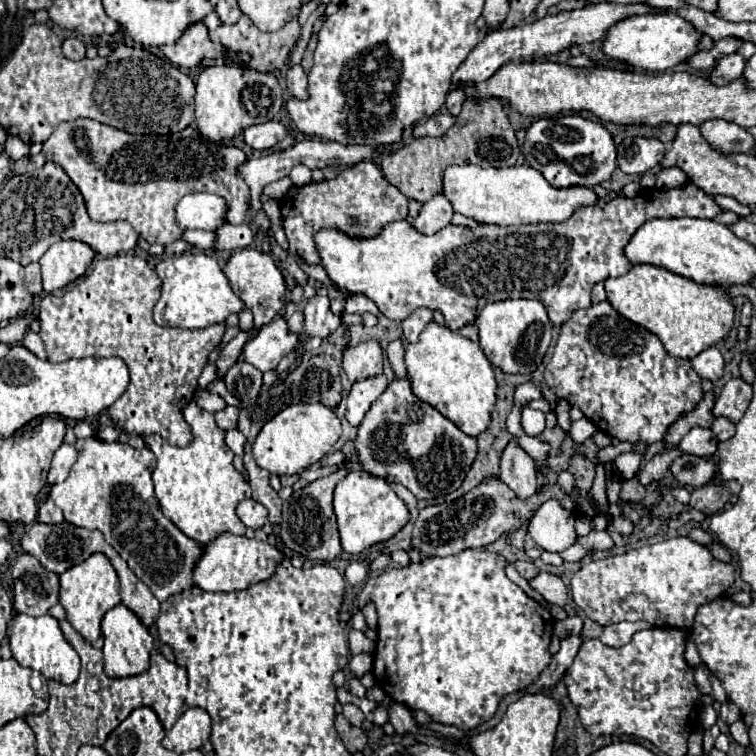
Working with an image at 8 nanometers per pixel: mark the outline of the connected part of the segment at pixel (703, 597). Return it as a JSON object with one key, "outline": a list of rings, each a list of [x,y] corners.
{"outline":[[[667,538],[659,544],[629,550],[621,556],[591,560],[571,578],[575,604],[601,626],[617,622],[649,622],[659,628],[689,628],[699,604],[727,594],[733,584],[733,566],[719,562],[711,552],[689,538]]]}

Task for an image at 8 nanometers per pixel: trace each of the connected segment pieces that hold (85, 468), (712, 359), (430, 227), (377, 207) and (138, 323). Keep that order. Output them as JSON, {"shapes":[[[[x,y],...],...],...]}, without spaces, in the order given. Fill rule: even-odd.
{"shapes":[[[[99,438],[77,440],[79,460],[73,464],[67,480],[51,486],[49,498],[63,510],[67,522],[101,530],[105,540],[127,560],[137,578],[149,586],[159,602],[193,586],[193,570],[203,556],[203,544],[187,538],[171,520],[167,520],[153,492],[151,472],[157,464],[155,454],[145,446],[141,450],[121,442],[103,442]]],[[[711,346],[711,348],[703,350],[701,354],[697,354],[695,358],[691,358],[691,366],[695,368],[695,372],[701,378],[707,378],[707,380],[715,382],[715,380],[719,380],[723,376],[725,362],[723,362],[721,352],[715,346]]],[[[435,194],[431,200],[427,200],[421,206],[419,216],[413,220],[413,228],[423,234],[435,234],[449,224],[451,216],[453,216],[453,208],[447,202],[447,198]]],[[[359,162],[343,170],[335,180],[293,186],[289,194],[279,200],[279,206],[291,250],[301,254],[309,264],[319,264],[313,242],[317,230],[339,228],[341,232],[355,238],[371,238],[377,236],[385,224],[403,220],[407,216],[407,202],[409,198],[405,198],[395,186],[391,186],[373,162]]],[[[117,254],[117,256],[101,258],[63,296],[47,294],[41,300],[41,308],[37,316],[41,324],[39,336],[43,338],[47,346],[47,354],[51,362],[65,362],[71,358],[87,358],[87,356],[121,358],[129,368],[131,382],[125,394],[121,394],[119,400],[109,406],[109,414],[113,422],[119,428],[123,428],[127,434],[137,434],[137,436],[159,434],[175,446],[187,446],[191,440],[191,432],[189,432],[187,422],[183,420],[181,410],[185,404],[189,404],[195,398],[197,378],[207,366],[209,352],[221,342],[225,324],[213,324],[203,330],[161,328],[151,318],[151,310],[155,302],[159,300],[159,292],[161,292],[161,280],[143,256]]]]}

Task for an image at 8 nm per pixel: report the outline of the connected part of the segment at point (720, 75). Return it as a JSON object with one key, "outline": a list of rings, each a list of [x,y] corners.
{"outline":[[[729,54],[725,58],[719,60],[719,64],[707,74],[707,80],[711,80],[713,84],[729,84],[731,80],[737,80],[743,72],[743,66],[745,66],[745,60],[739,56],[739,54]]]}

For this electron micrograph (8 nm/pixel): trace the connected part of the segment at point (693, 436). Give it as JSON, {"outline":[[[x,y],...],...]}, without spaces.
{"outline":[[[693,428],[679,444],[679,450],[685,454],[695,456],[713,456],[717,450],[717,440],[713,438],[713,432],[707,428]]]}

